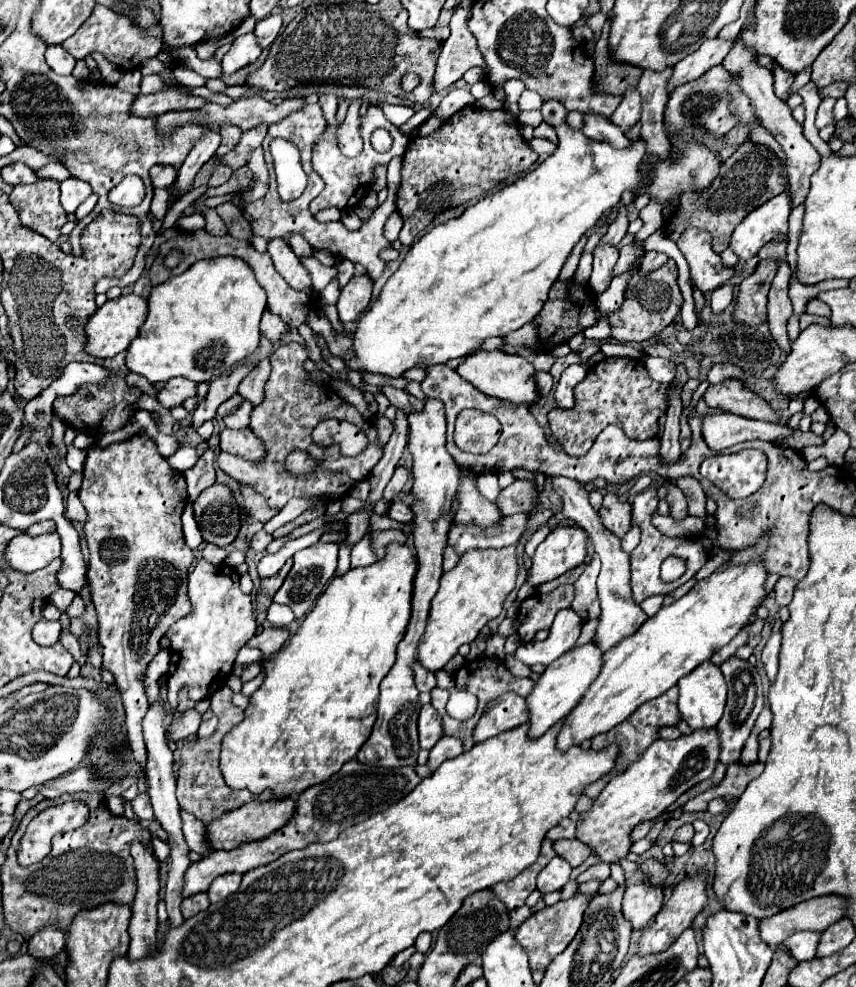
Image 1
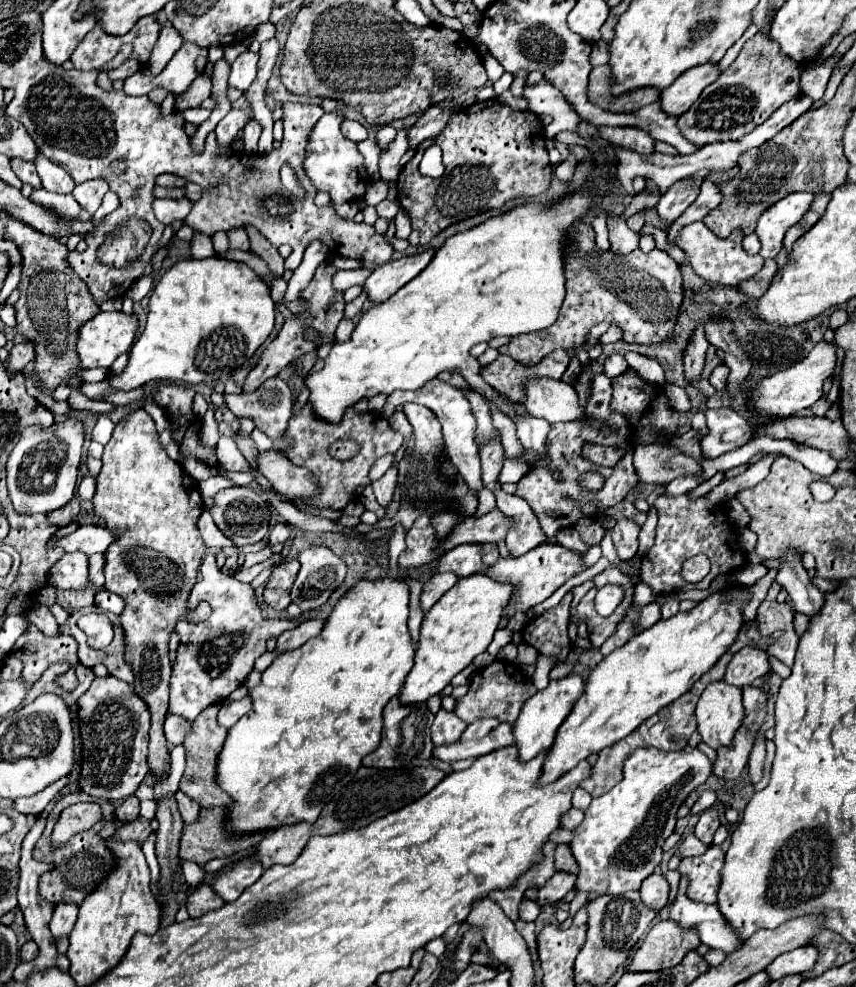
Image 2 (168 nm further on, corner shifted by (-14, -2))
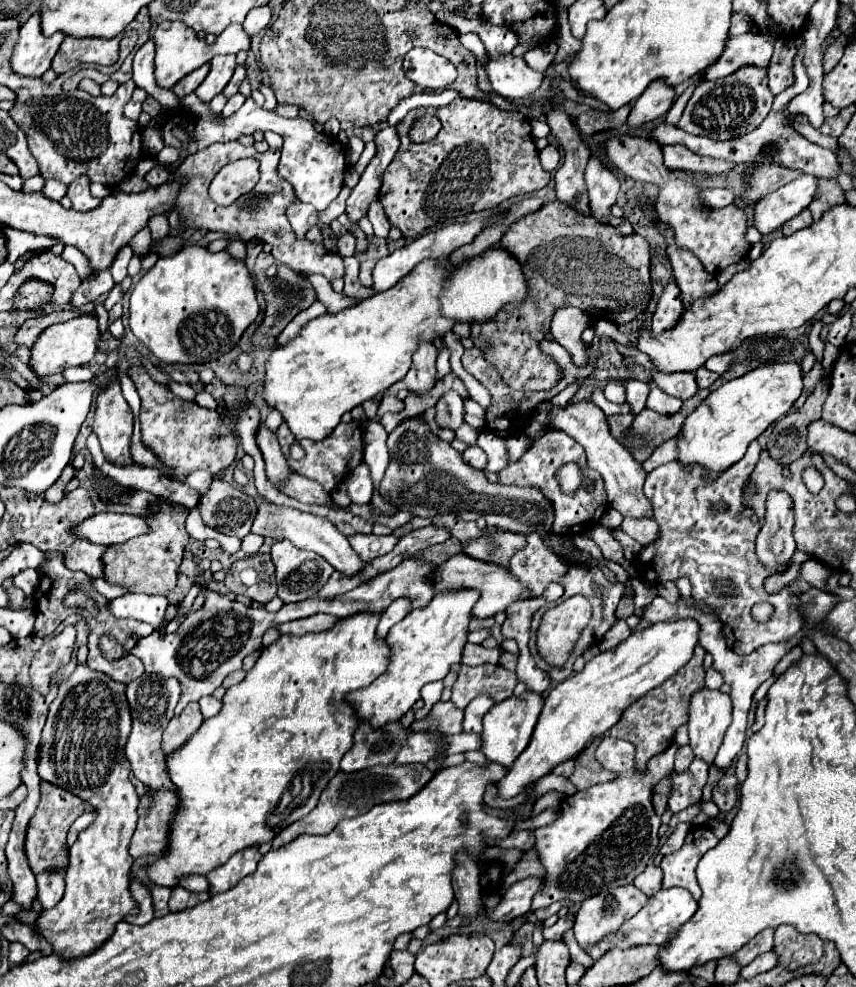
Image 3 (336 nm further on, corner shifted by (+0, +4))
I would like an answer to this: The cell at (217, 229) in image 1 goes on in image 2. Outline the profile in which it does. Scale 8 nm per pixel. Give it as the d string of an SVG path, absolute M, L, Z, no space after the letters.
M234 229L228 233L228 243L230 243L230 249L250 249L250 241L248 241L248 235L244 229Z

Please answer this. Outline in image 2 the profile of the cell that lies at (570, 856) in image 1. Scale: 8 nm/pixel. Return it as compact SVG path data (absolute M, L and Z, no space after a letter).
M558 845L556 847L556 869L558 871L568 871L568 873L578 873L578 863L570 851L570 845Z

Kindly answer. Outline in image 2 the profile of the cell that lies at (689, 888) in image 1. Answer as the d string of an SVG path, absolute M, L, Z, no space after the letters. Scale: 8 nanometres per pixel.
M672 919L658 921L646 935L642 947L632 957L628 971L660 971L674 967L680 959L700 945L698 933L694 927L686 931L682 925Z

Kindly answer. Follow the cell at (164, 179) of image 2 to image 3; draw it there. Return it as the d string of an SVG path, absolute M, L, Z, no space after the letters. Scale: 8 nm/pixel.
M156 165L152 171L148 171L146 173L146 177L144 177L152 187L156 187L156 185L162 185L164 181L168 181L170 179L170 173L168 173L168 169L166 167L162 167L162 165Z

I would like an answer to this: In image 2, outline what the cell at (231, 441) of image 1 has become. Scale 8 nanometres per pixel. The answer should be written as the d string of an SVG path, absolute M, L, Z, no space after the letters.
M268 449L256 455L256 469L272 483L284 497L310 497L318 491L316 477L284 457L280 451Z

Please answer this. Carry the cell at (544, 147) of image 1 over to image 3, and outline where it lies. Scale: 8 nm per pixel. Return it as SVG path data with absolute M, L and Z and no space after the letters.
M548 145L545 149L539 151L538 156L545 171L551 172L557 168L560 154L556 147Z

